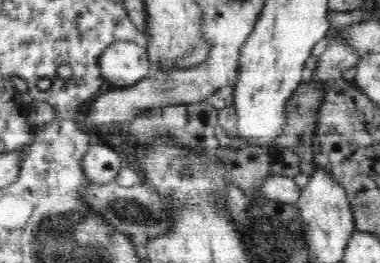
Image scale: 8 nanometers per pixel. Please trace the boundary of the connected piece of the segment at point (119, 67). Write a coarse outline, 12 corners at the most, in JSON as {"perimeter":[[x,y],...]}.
{"perimeter":[[140,40],[117,41],[97,67],[121,88],[154,70]]}

